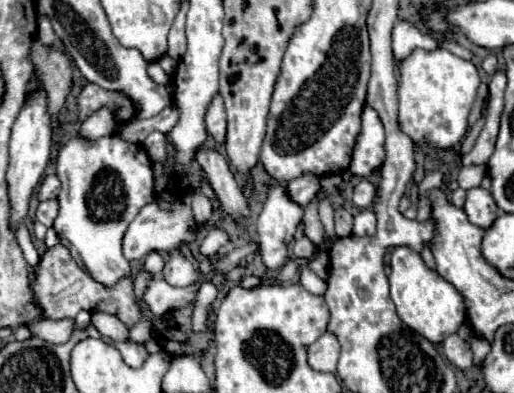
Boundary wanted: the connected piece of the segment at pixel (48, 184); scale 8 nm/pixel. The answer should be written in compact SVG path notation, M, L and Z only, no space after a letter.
M47 175L41 183L41 189L39 189L39 201L47 201L47 199L57 199L61 191L61 181L57 175Z

